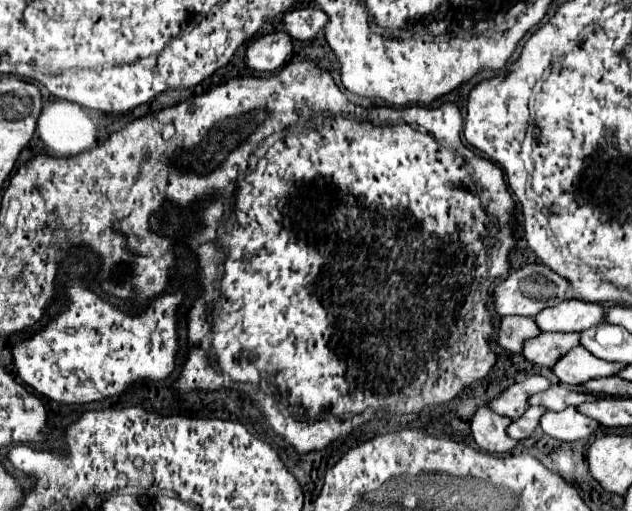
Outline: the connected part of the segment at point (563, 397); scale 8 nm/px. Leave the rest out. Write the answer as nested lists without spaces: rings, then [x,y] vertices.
[[[551,385],[543,393],[535,393],[529,397],[529,405],[543,405],[549,411],[563,411],[569,405],[581,405],[583,401],[597,399],[593,393],[575,391],[575,387],[567,385]]]

